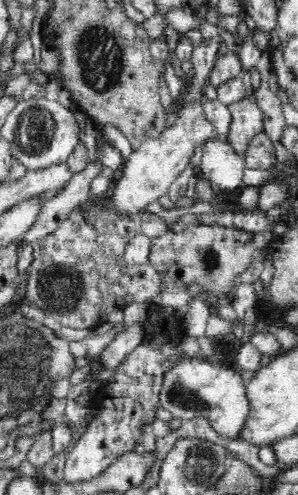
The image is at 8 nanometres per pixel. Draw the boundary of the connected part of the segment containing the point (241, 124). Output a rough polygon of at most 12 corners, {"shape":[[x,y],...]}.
{"shape":[[250,96],[226,104],[227,142],[242,156],[264,130],[264,114]]}

